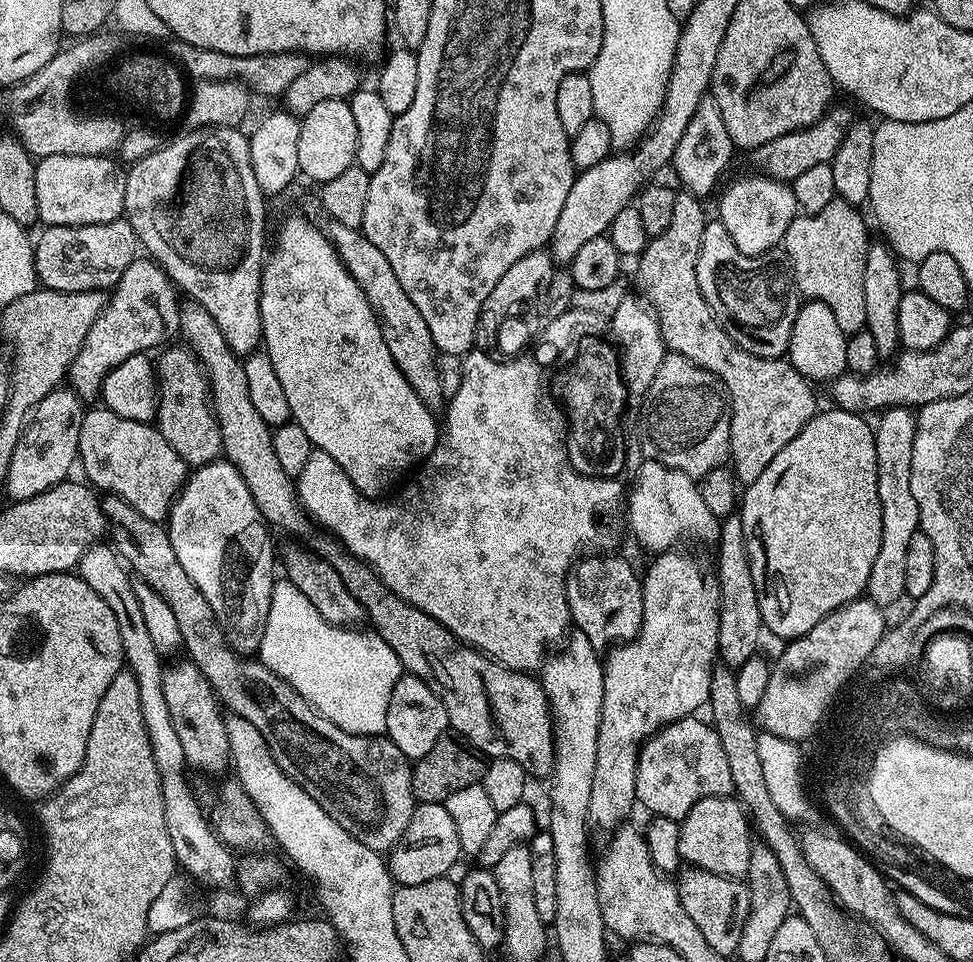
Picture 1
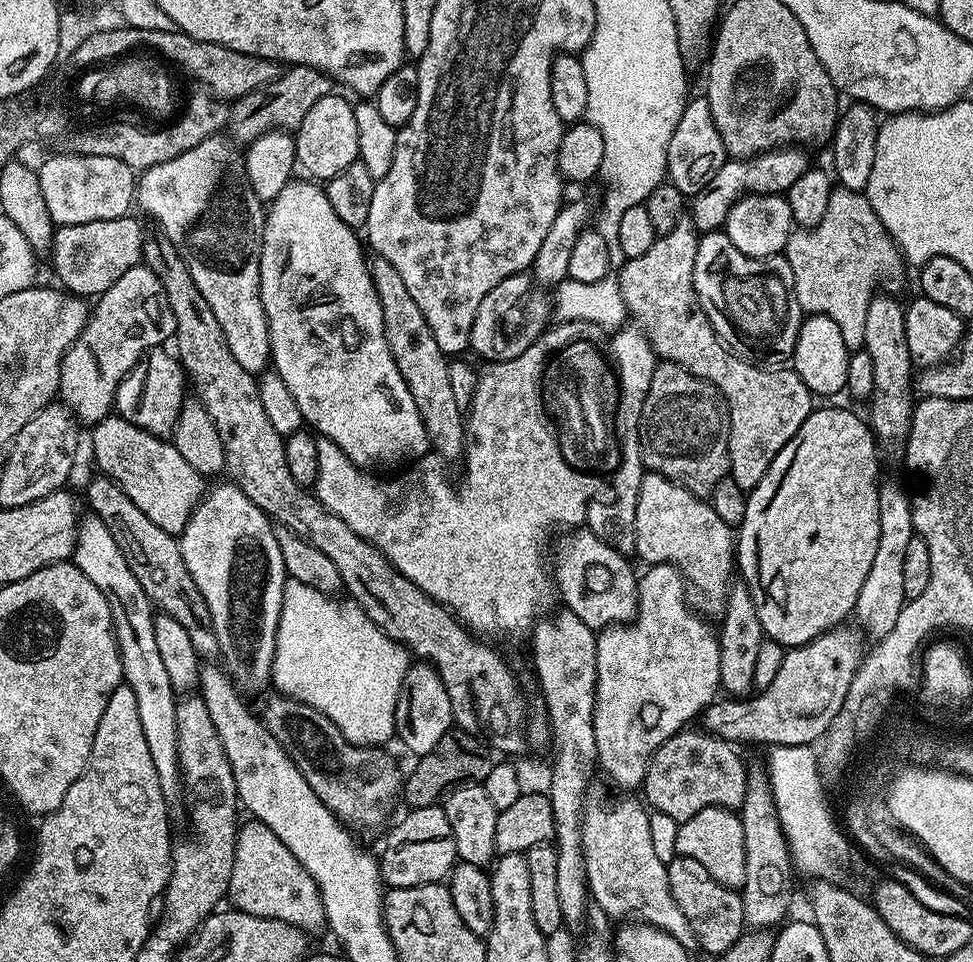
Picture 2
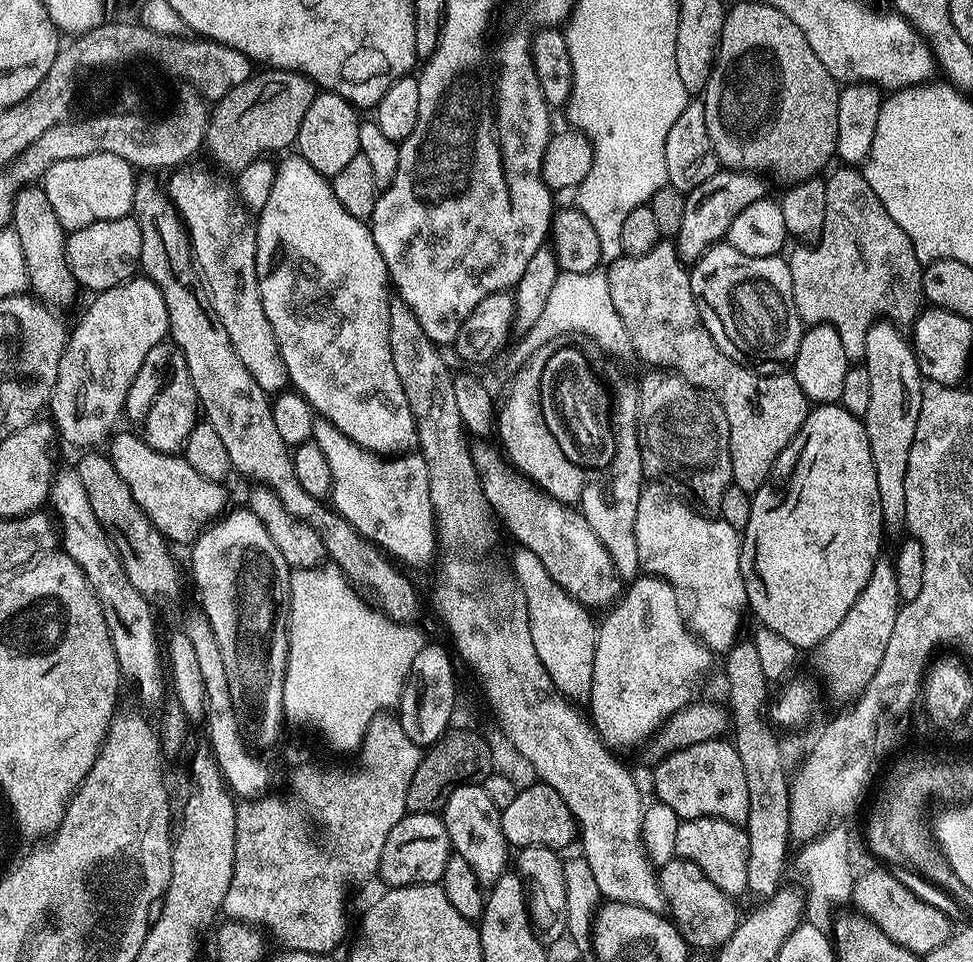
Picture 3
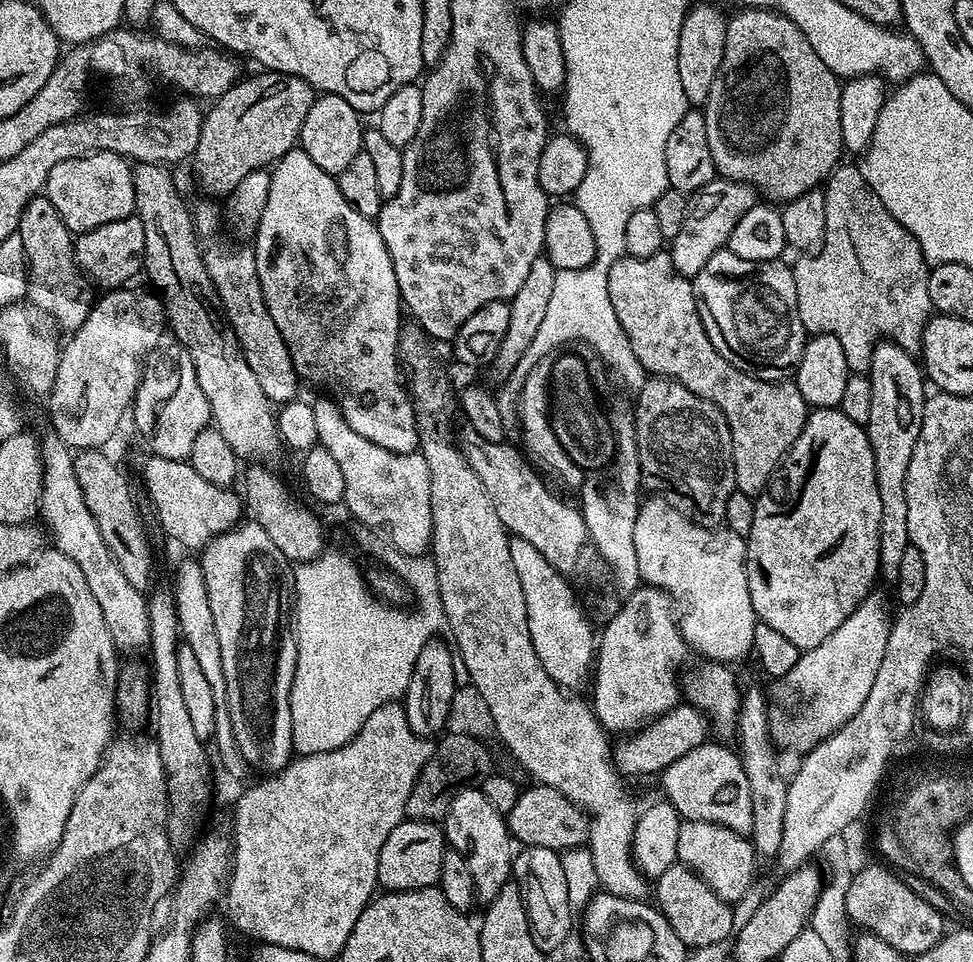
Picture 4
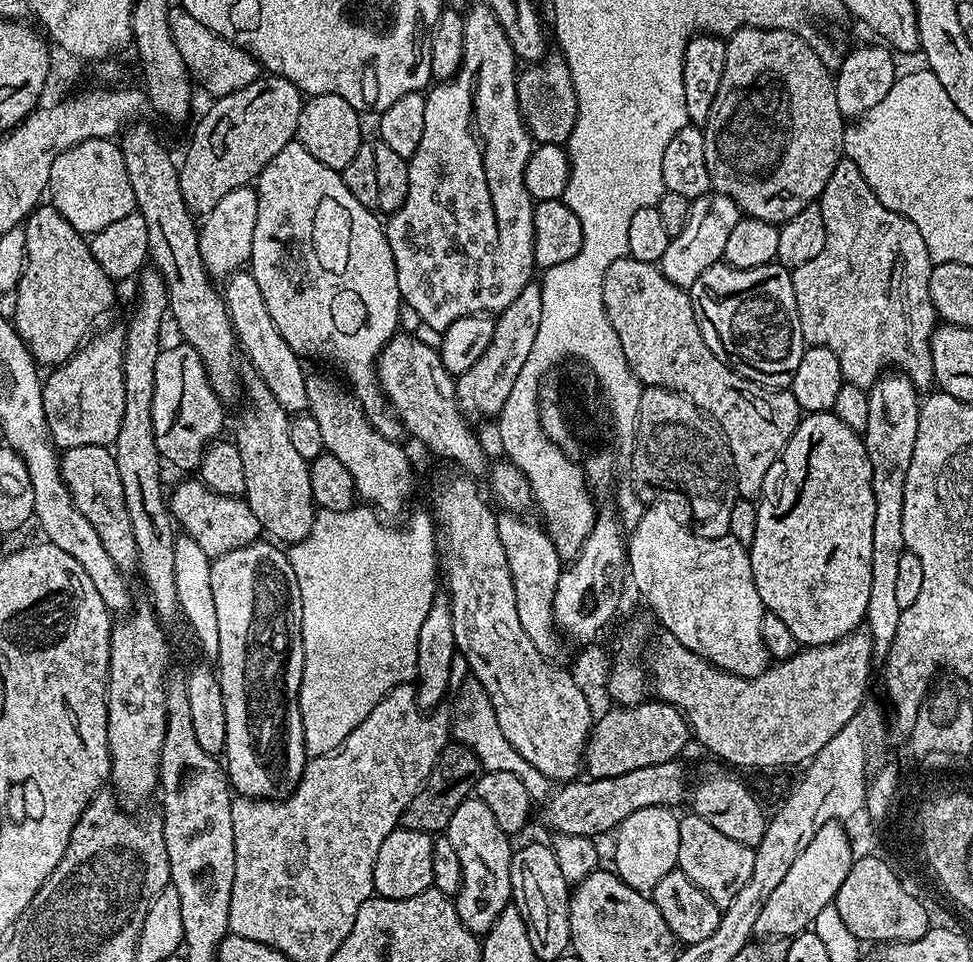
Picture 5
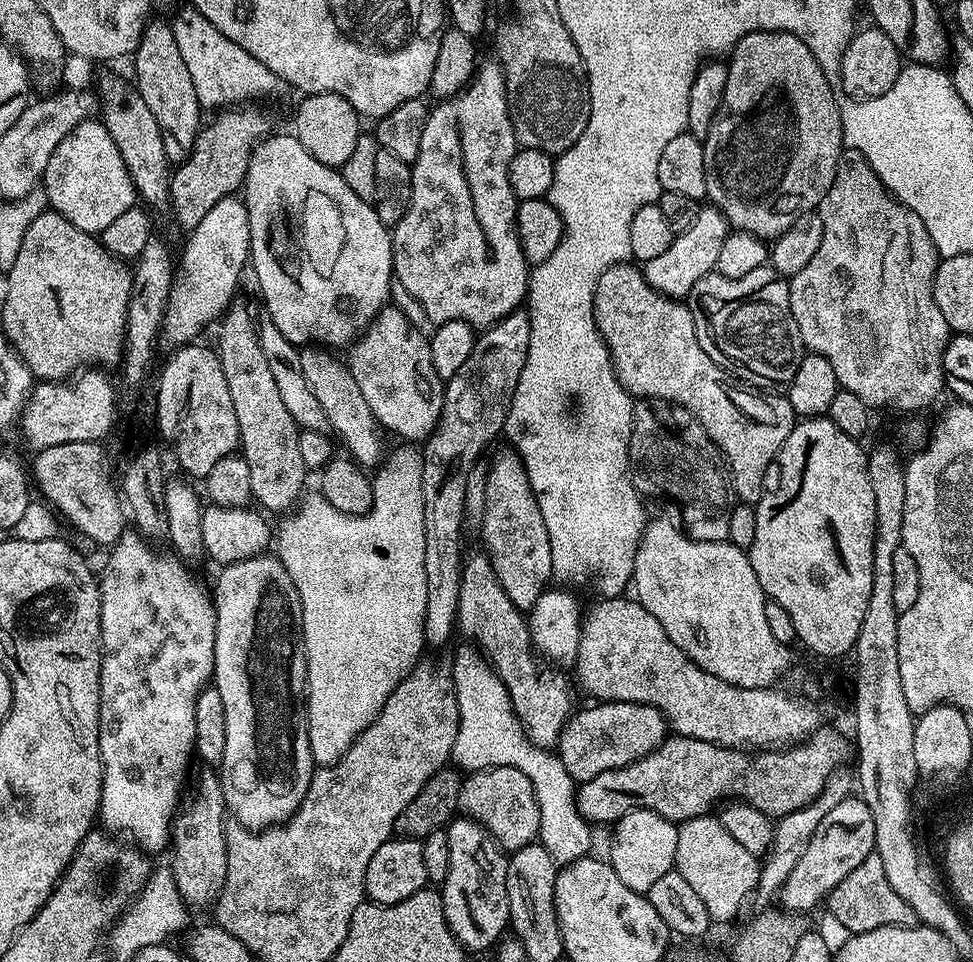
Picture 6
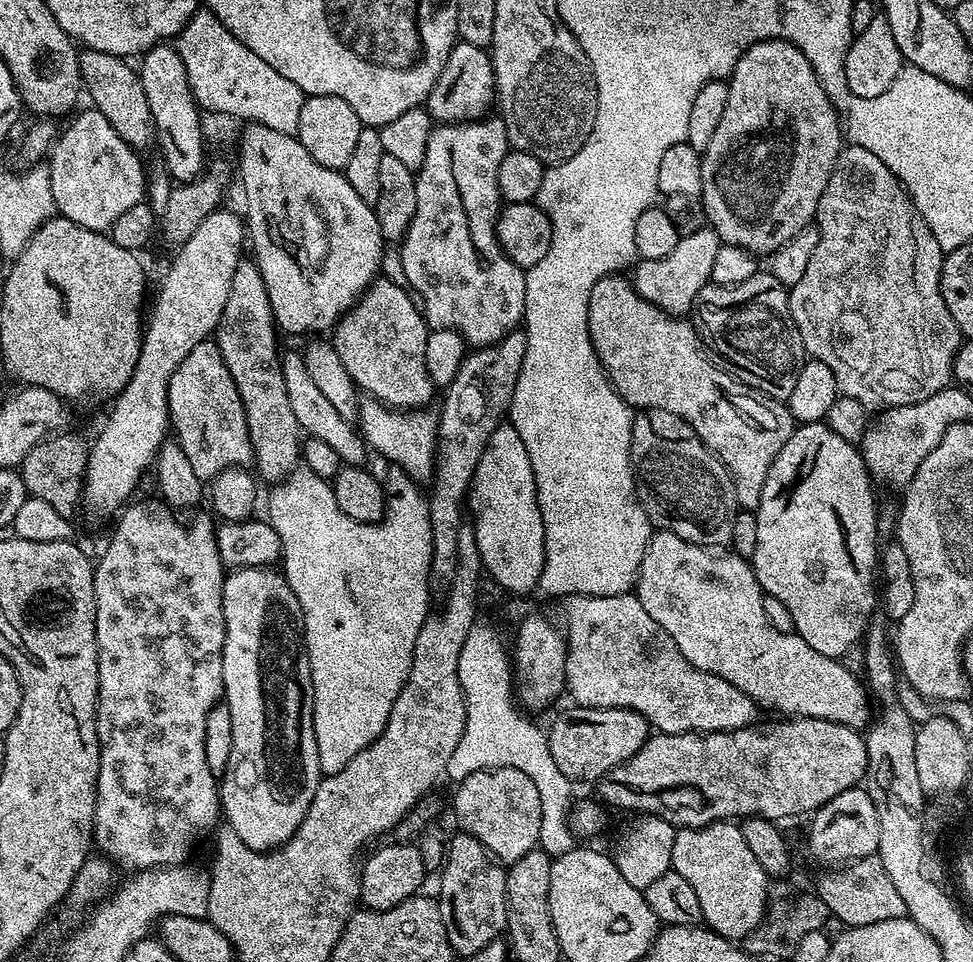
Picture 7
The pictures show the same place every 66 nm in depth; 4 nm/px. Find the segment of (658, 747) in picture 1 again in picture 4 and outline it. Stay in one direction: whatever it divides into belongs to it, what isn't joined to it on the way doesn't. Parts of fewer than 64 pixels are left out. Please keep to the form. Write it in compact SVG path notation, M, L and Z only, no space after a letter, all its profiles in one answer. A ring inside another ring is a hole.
M705 742L702 746L694 746L690 754L682 754L678 762L670 762L664 772L659 773L658 781L664 787L663 799L672 804L677 814L684 820L705 820L718 826L726 826L726 830L734 830L739 836L748 836L753 825L753 799L743 763L735 751L727 748L727 743Z

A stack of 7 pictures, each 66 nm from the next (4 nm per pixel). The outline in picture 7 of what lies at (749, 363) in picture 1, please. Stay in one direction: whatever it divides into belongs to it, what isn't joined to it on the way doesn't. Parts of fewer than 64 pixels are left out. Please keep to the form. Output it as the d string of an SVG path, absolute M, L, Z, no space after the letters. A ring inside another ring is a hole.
M613 274L594 282L588 307L588 330L590 342L598 354L600 364L608 373L608 381L614 390L633 410L651 410L660 408L663 412L678 414L696 432L698 439L704 443L716 457L725 464L732 475L732 485L737 505L744 510L755 510L762 498L762 486L766 486L766 474L774 458L786 446L793 434L794 421L787 403L768 402L760 420L747 416L722 389L716 385L718 369L702 351L700 335L687 319L672 316L658 306L646 302L642 294L636 292L631 279L620 274Z

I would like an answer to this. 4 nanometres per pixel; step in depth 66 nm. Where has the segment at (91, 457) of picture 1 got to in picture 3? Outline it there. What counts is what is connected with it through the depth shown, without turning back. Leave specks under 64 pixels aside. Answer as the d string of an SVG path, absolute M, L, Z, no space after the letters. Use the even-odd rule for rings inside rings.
M117 431L107 445L106 455L114 470L118 470L122 482L130 486L134 502L142 506L146 518L150 518L165 540L173 545L191 545L202 529L225 511L224 503L228 500L224 493L225 485L219 480L202 478L202 474L198 474L183 455L154 450L135 431L127 431Z

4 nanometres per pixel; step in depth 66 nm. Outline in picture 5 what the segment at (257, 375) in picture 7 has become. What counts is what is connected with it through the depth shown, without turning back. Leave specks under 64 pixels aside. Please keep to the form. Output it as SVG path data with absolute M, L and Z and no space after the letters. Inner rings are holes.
M250 366L242 372L242 400L248 403L248 409L240 416L234 443L242 454L242 466L246 470L243 499L248 501L254 518L258 518L267 535L269 532L273 536L269 536L273 541L291 546L308 537L318 511L312 503L309 461L303 460L290 442L290 414L278 406L278 398L270 394L270 386L266 386Z

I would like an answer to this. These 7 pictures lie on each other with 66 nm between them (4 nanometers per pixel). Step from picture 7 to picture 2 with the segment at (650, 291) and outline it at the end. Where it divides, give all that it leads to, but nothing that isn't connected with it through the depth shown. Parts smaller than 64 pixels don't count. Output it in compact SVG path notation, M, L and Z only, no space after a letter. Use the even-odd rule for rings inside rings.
M785 146L777 148L770 152L763 152L757 156L741 156L739 158L729 158L725 160L722 170L718 170L718 174L714 174L714 178L710 178L710 182L706 182L704 189L690 200L690 219L692 227L697 233L715 232L723 229L724 224L728 220L730 210L738 203L743 196L749 194L784 194L787 193L790 186L794 186L794 182L798 182L798 178L802 178L802 174L806 174L810 167L810 161L803 147Z

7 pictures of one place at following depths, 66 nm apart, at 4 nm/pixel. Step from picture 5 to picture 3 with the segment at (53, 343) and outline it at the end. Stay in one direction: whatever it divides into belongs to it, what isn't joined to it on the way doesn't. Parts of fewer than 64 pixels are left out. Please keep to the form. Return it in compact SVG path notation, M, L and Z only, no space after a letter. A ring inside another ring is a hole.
M21 186L16 191L12 202L11 231L22 242L22 254L26 254L26 270L30 288L41 301L49 305L68 304L78 293L78 285L64 257L65 229L60 227L54 214L54 206L50 206L50 198L46 198L43 187Z

